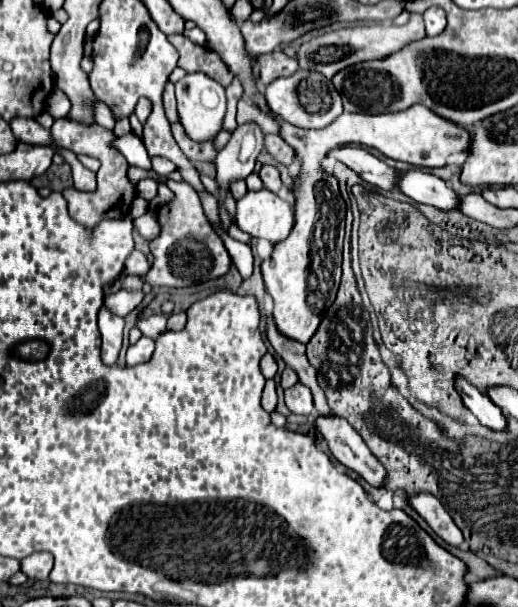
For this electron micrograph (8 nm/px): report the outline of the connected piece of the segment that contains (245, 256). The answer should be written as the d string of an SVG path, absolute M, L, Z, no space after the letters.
M225 231L219 233L225 247L227 247L227 253L231 257L231 263L237 267L239 275L243 279L247 279L251 273L253 273L253 253L251 253L251 247L247 243L241 243L241 241L235 241L231 239Z

